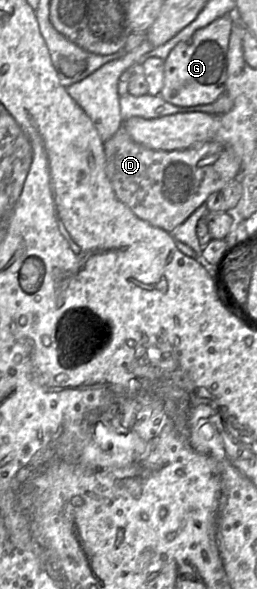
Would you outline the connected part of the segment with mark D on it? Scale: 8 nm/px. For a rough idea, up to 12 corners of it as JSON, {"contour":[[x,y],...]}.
{"contour":[[217,141],[103,145],[117,198],[168,233],[241,171]]}

